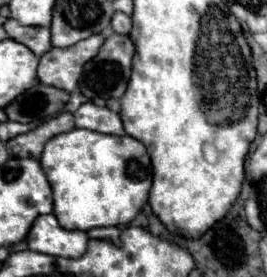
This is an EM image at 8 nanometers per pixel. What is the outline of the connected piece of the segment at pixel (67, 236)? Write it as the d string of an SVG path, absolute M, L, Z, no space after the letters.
M53 214L39 216L27 234L29 250L63 258L83 256L87 250L87 242L89 238L85 232L61 228Z

